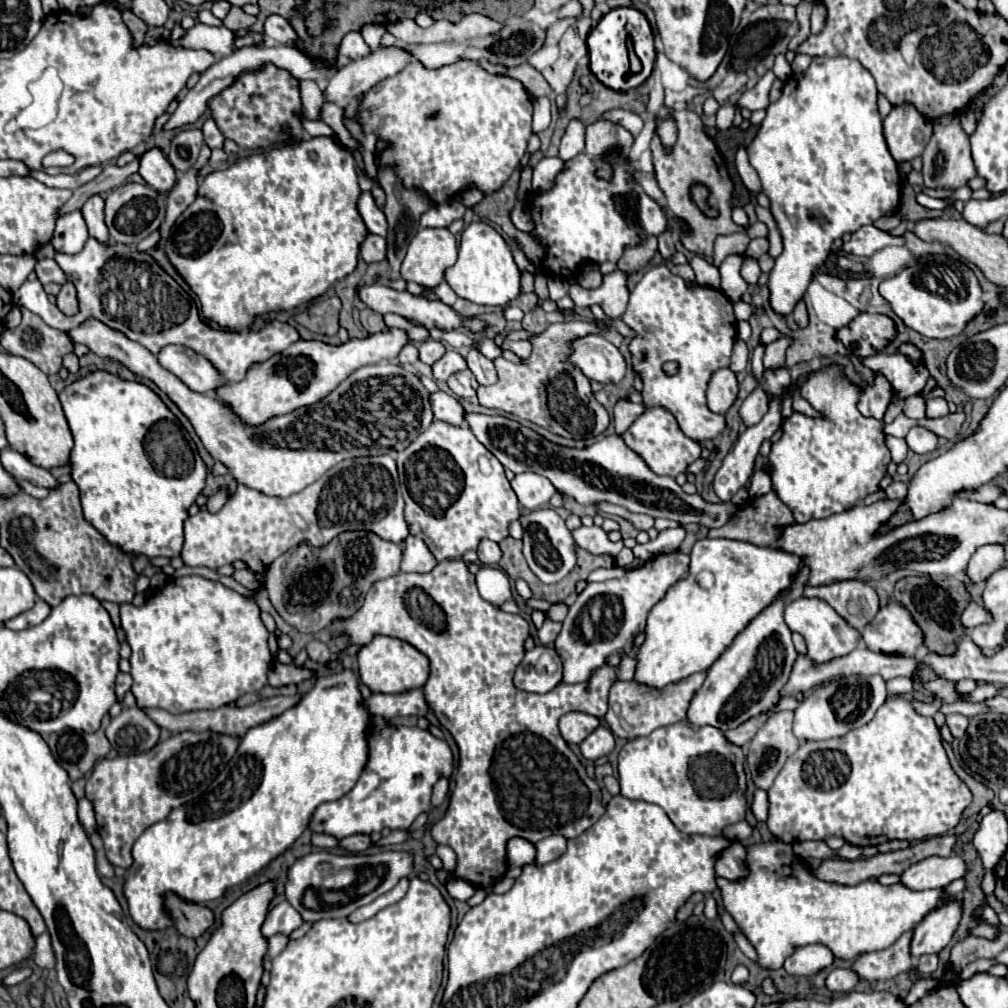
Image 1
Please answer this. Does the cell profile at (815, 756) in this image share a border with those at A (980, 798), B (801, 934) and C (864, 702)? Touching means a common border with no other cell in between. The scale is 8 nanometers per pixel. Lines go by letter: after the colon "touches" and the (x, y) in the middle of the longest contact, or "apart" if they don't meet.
A: touches (958, 776)
B: touches (784, 842)
C: touches (850, 731)

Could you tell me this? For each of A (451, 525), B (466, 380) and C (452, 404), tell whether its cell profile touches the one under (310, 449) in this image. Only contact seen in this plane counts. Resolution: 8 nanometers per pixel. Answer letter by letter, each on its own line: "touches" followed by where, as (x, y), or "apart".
A: touches (414, 439)
B: apart
C: touches (431, 407)

